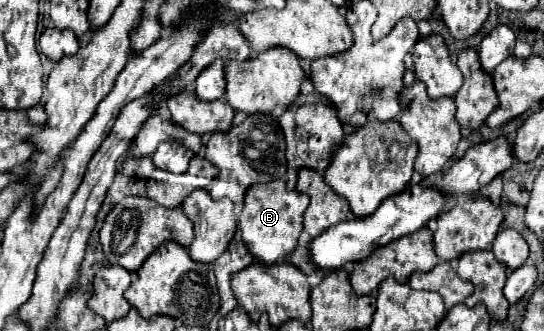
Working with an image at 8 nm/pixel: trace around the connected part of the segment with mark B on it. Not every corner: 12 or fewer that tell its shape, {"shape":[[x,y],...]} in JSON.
{"shape":[[283,180],[245,194],[239,228],[263,264],[287,258],[309,196]]}

